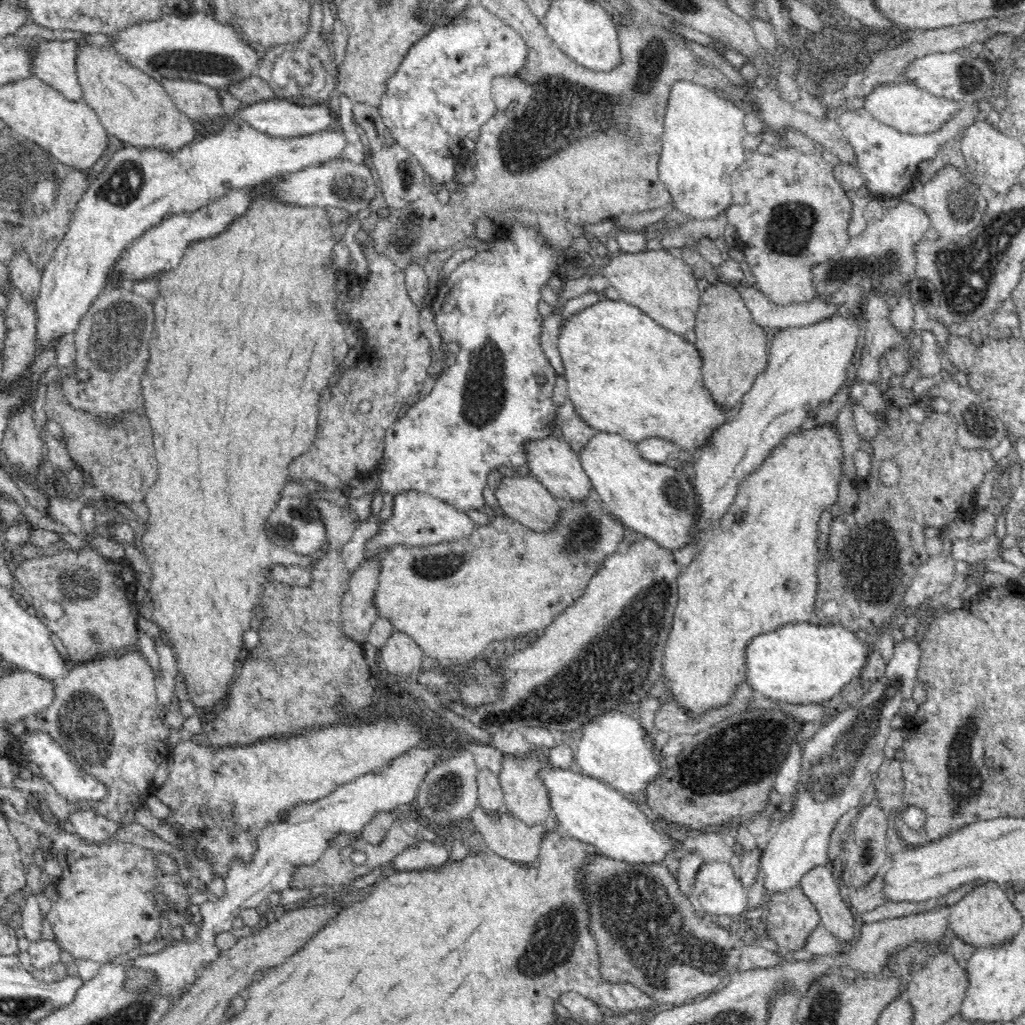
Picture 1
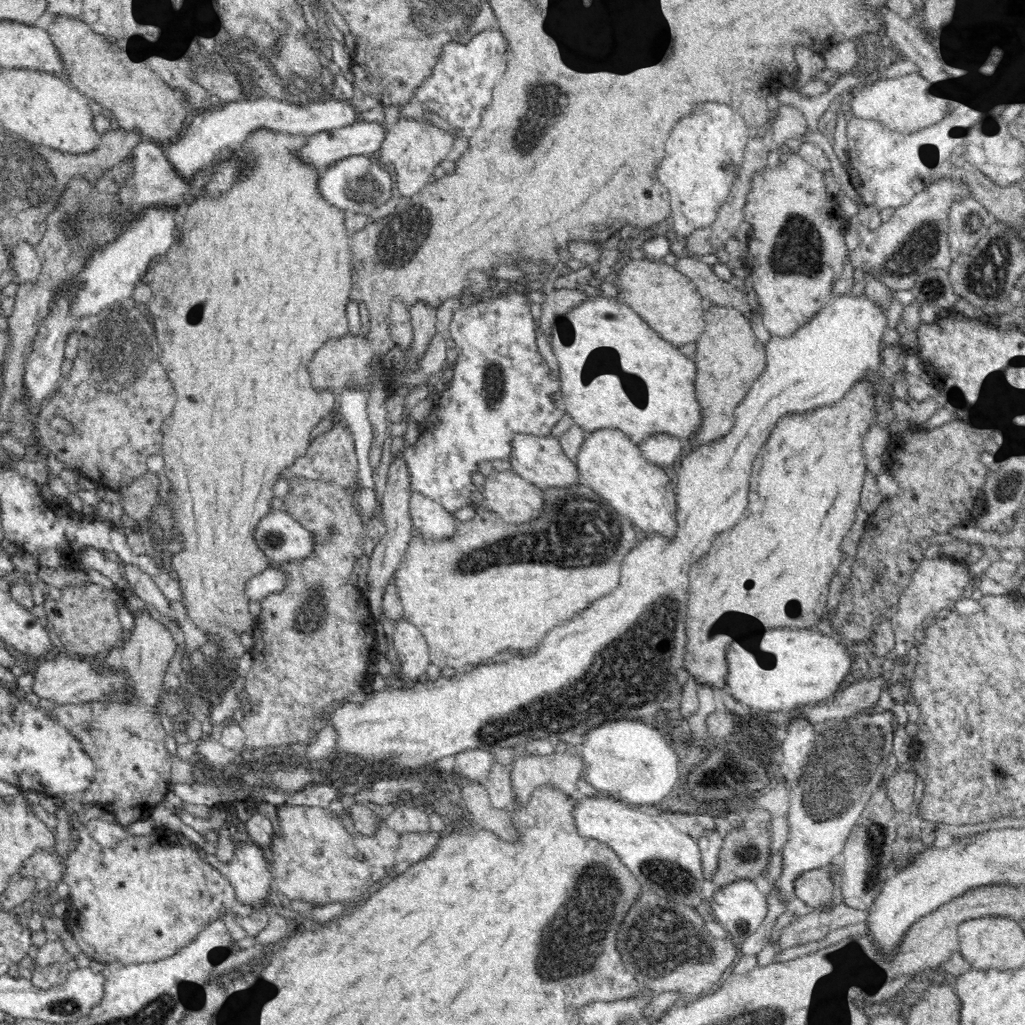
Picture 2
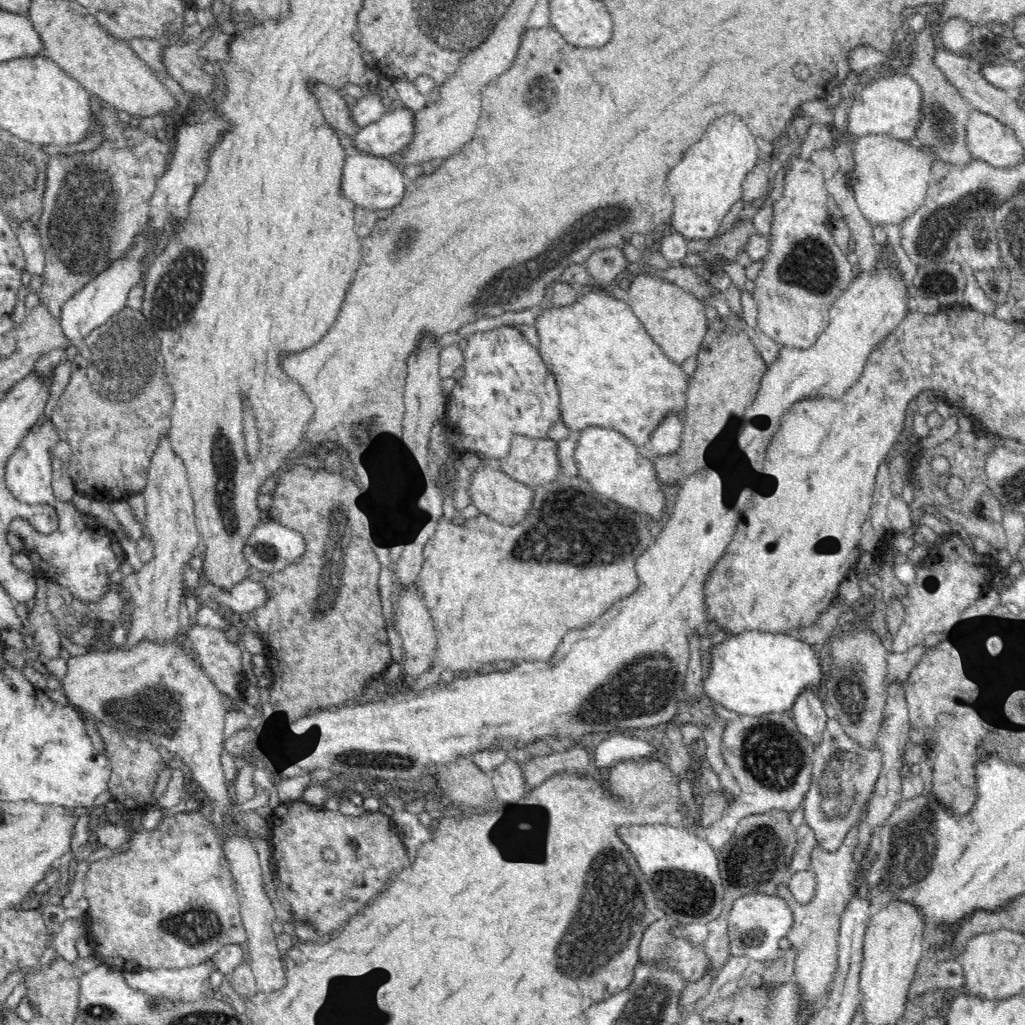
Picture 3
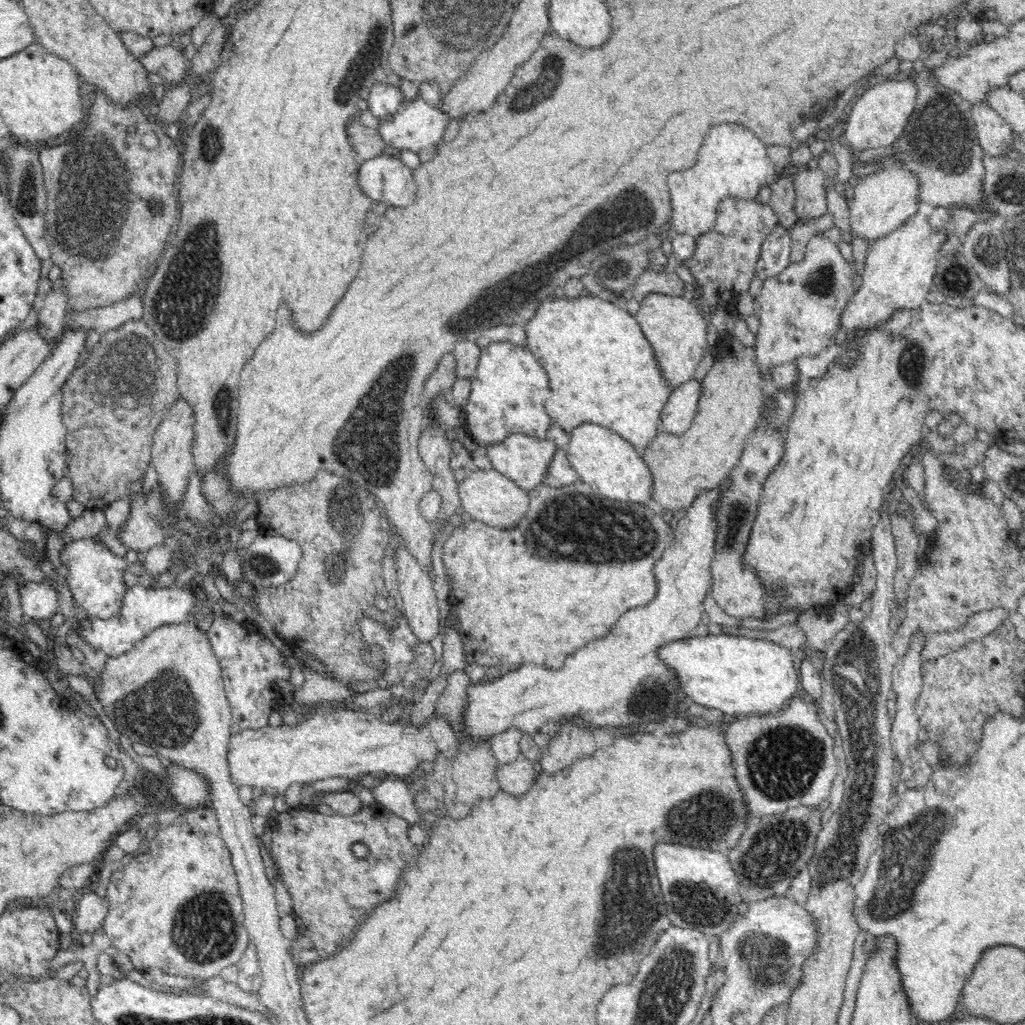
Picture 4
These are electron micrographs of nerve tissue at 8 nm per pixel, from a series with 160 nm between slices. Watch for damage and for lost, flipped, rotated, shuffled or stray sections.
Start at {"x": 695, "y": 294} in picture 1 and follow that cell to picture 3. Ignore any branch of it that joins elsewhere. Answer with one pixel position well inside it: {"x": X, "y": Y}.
{"x": 676, "y": 318}

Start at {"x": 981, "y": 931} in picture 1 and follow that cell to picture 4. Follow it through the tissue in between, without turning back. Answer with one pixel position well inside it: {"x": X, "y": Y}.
{"x": 1005, "y": 985}

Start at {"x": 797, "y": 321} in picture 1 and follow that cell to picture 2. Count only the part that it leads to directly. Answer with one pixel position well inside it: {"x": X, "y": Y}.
{"x": 720, "y": 292}

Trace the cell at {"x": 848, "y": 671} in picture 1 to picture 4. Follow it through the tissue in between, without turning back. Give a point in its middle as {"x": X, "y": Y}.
{"x": 729, "y": 673}

